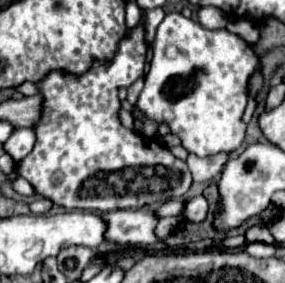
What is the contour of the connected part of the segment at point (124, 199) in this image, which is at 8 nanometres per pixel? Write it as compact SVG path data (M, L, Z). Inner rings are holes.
M139 25L131 31L131 37L121 39L113 59L95 63L81 77L51 71L39 83L45 95L43 119L35 127L37 143L33 151L17 163L17 173L53 205L105 213L181 199L189 191L191 173L187 163L185 169L179 169L179 161L167 147L125 129L117 117L117 89L129 87L143 75L145 51L145 31L143 25Z

